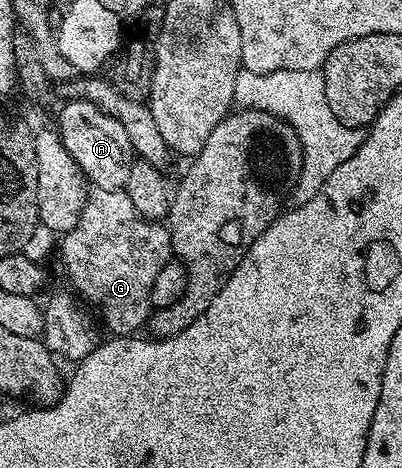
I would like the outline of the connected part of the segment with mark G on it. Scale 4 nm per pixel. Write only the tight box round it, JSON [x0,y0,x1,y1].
[61,189,172,337]

